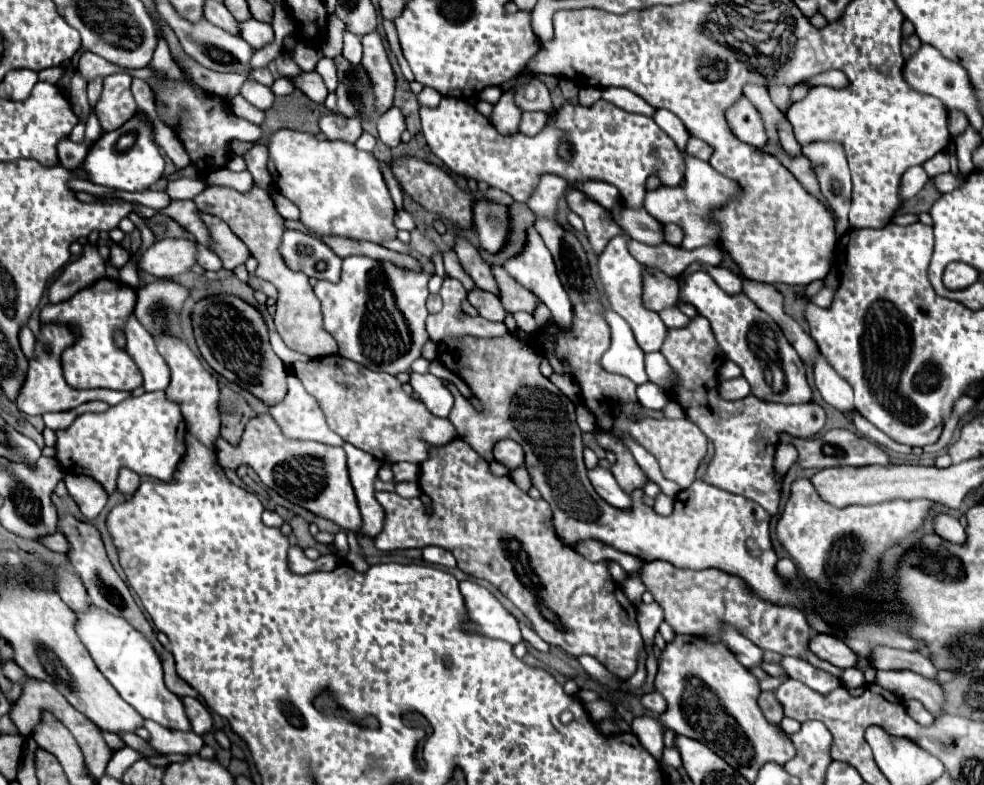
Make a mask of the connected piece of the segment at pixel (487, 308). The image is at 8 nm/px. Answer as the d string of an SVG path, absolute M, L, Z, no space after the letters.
M474 288L468 294L468 302L478 310L478 314L486 320L492 322L504 322L506 318L506 310L502 306L502 302L496 296L490 296L490 292L484 292L480 288Z

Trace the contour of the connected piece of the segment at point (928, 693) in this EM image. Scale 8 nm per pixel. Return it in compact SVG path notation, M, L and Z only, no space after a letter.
M878 670L878 684L902 700L920 700L934 716L942 712L944 696L940 696L940 686L912 670Z

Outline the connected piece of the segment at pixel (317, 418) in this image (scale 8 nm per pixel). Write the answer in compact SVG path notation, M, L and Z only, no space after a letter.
M292 374L286 384L288 392L284 400L270 408L270 416L276 420L282 434L292 440L314 440L328 446L342 446L344 440L328 428L320 406L308 396L308 392L304 392L304 386L296 382Z

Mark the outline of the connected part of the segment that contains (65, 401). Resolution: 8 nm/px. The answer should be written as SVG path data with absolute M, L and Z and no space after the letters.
M42 324L40 326L40 332L36 336L36 346L34 346L34 358L28 360L28 374L20 388L20 394L16 398L16 408L20 412L30 414L30 416L44 414L44 412L66 412L66 410L72 410L90 400L102 400L102 402L114 406L128 398L128 392L112 392L112 390L101 388L74 390L72 386L66 384L66 380L62 376L60 356L64 352L64 348L70 348L76 342L76 338L78 338L76 328L66 326L66 324Z

